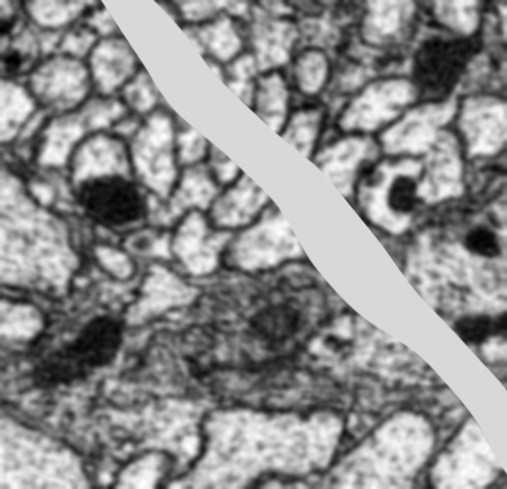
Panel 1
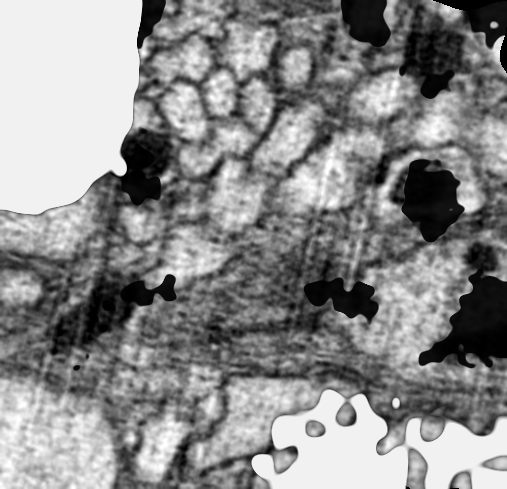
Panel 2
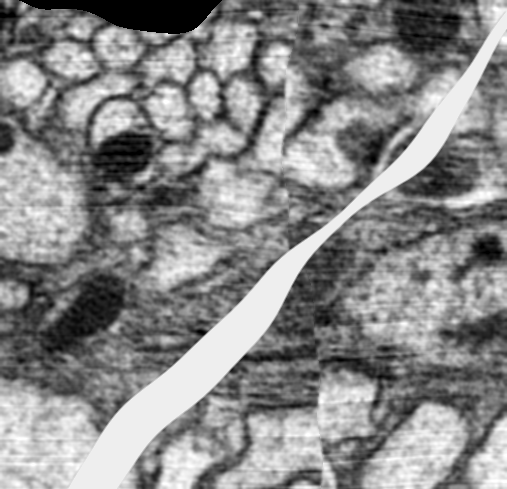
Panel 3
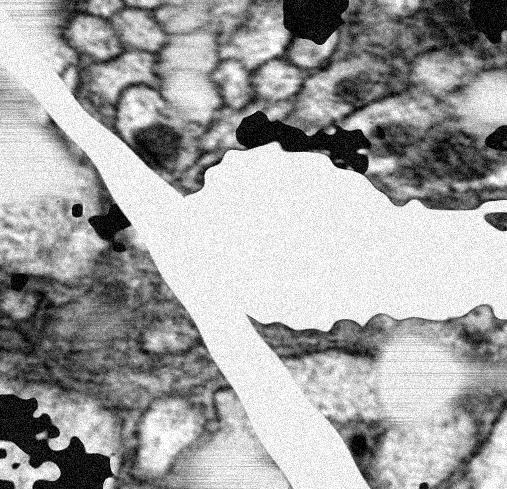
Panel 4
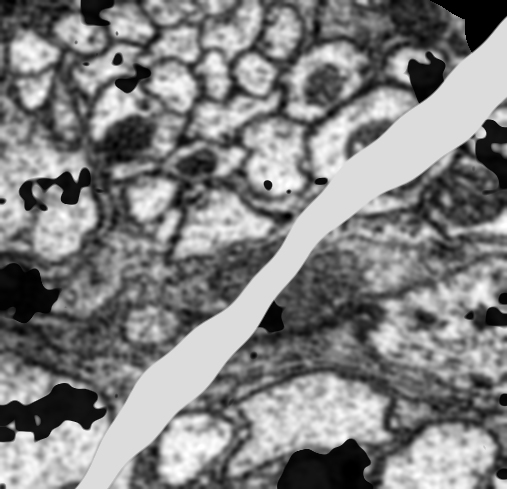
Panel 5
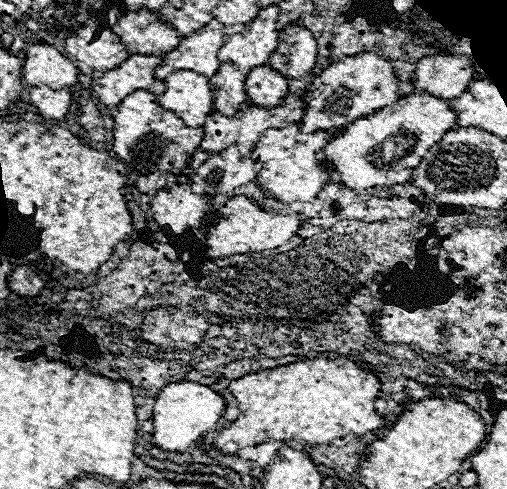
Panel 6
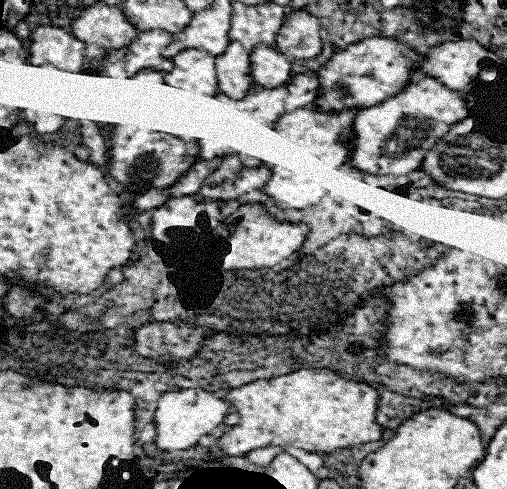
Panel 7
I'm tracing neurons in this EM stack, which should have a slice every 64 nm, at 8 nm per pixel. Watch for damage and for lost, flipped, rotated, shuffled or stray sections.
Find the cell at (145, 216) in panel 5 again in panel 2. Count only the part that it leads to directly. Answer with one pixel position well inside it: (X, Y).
(142, 226)

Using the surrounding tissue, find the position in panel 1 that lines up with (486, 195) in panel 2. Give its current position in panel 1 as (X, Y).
(471, 179)

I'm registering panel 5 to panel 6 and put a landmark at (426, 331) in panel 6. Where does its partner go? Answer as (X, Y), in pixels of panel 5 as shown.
(441, 358)

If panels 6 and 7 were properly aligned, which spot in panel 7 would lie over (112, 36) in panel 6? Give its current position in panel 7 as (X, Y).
(117, 17)

